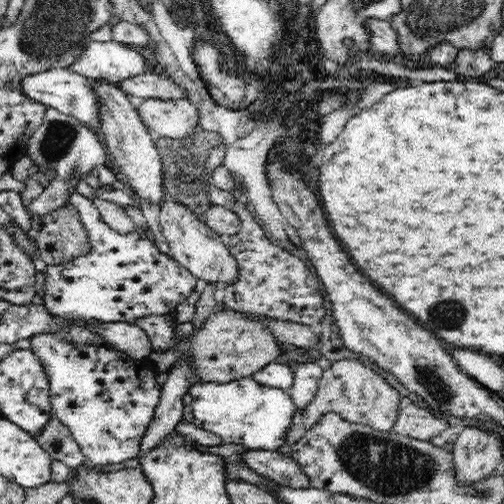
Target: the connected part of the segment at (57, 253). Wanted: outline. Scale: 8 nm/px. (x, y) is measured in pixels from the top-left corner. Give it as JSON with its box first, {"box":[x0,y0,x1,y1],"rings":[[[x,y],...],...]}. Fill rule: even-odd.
{"box":[28,203,92,265],"rings":[[[68,203],[50,214],[36,216],[28,237],[36,243],[40,258],[48,265],[69,261],[92,250],[80,214]]]}

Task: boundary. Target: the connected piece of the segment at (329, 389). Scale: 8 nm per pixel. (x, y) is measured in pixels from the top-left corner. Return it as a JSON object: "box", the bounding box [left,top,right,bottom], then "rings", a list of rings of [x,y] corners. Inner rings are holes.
{"box":[285,359,401,446],"rings":[[[340,359],[324,369],[316,396],[303,409],[296,409],[285,441],[292,446],[314,426],[326,412],[335,412],[354,425],[366,425],[377,431],[390,431],[396,422],[401,395],[380,374],[356,359]]]}

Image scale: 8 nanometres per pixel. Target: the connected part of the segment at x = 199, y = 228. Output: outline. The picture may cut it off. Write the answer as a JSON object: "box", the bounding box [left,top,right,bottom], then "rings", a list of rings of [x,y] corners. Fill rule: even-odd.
{"box":[160,200,237,285],"rings":[[[164,200],[160,204],[160,216],[162,234],[170,246],[170,254],[178,261],[178,264],[186,267],[196,278],[201,278],[206,283],[228,285],[234,282],[237,272],[237,262],[233,255],[220,240],[220,236],[211,230],[204,221],[196,216],[194,212],[178,202]]]}

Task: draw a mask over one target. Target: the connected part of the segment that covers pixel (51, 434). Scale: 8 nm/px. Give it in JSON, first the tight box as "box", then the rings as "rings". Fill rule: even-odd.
{"box":[34,415,85,468],"rings":[[[54,415],[48,418],[40,432],[34,437],[53,460],[64,462],[70,468],[80,466],[83,463],[82,460],[85,460],[70,429]]]}

